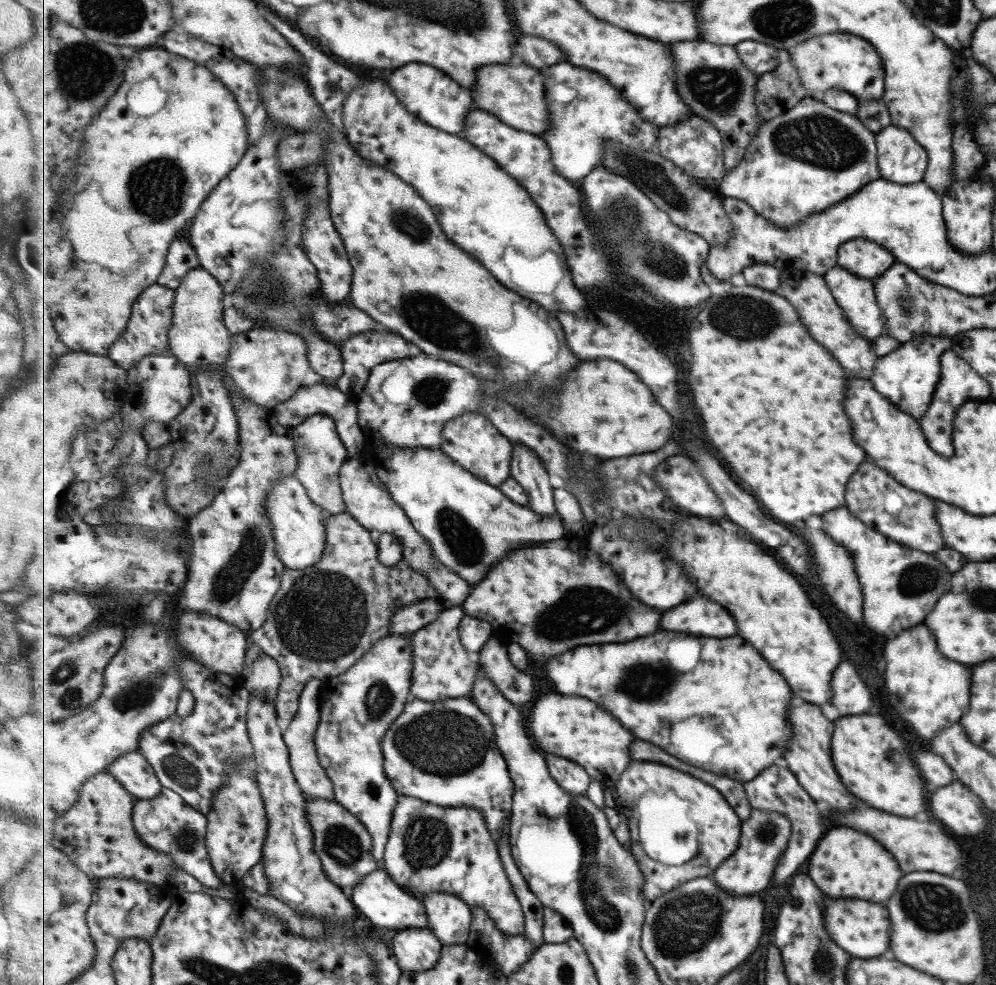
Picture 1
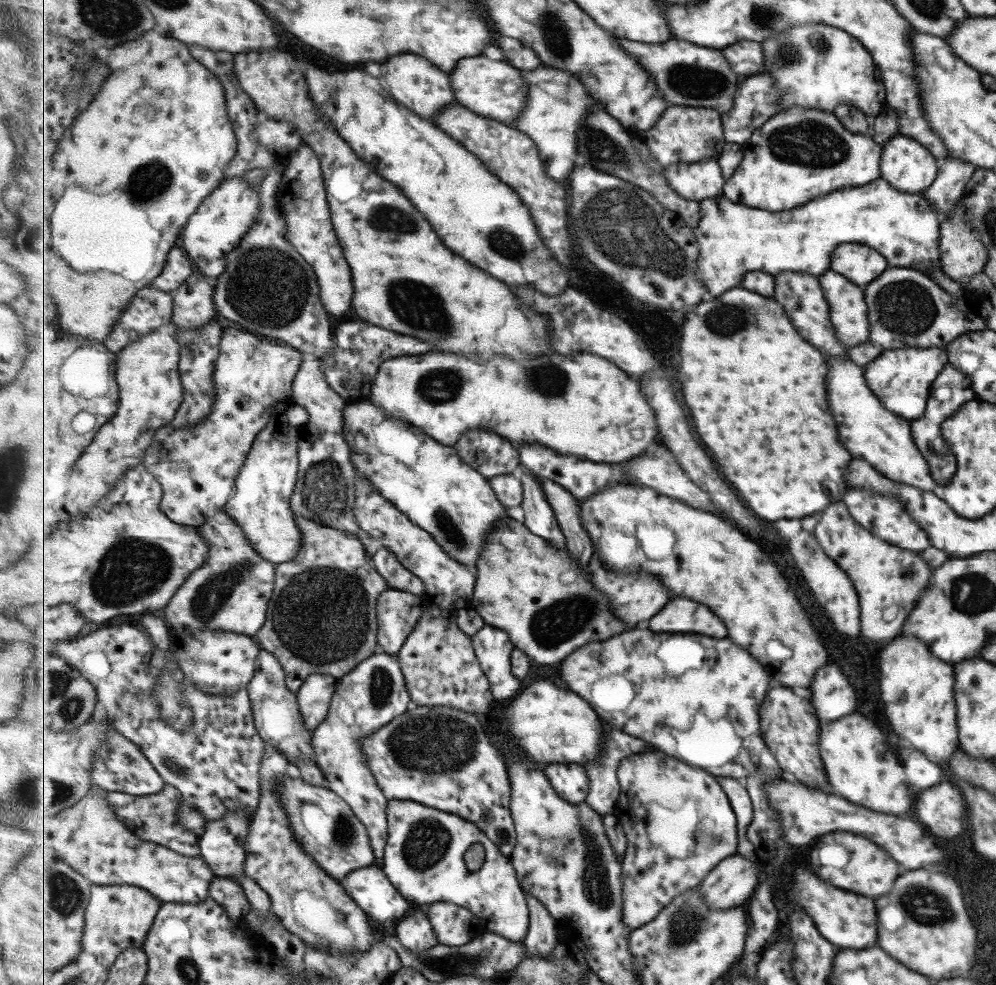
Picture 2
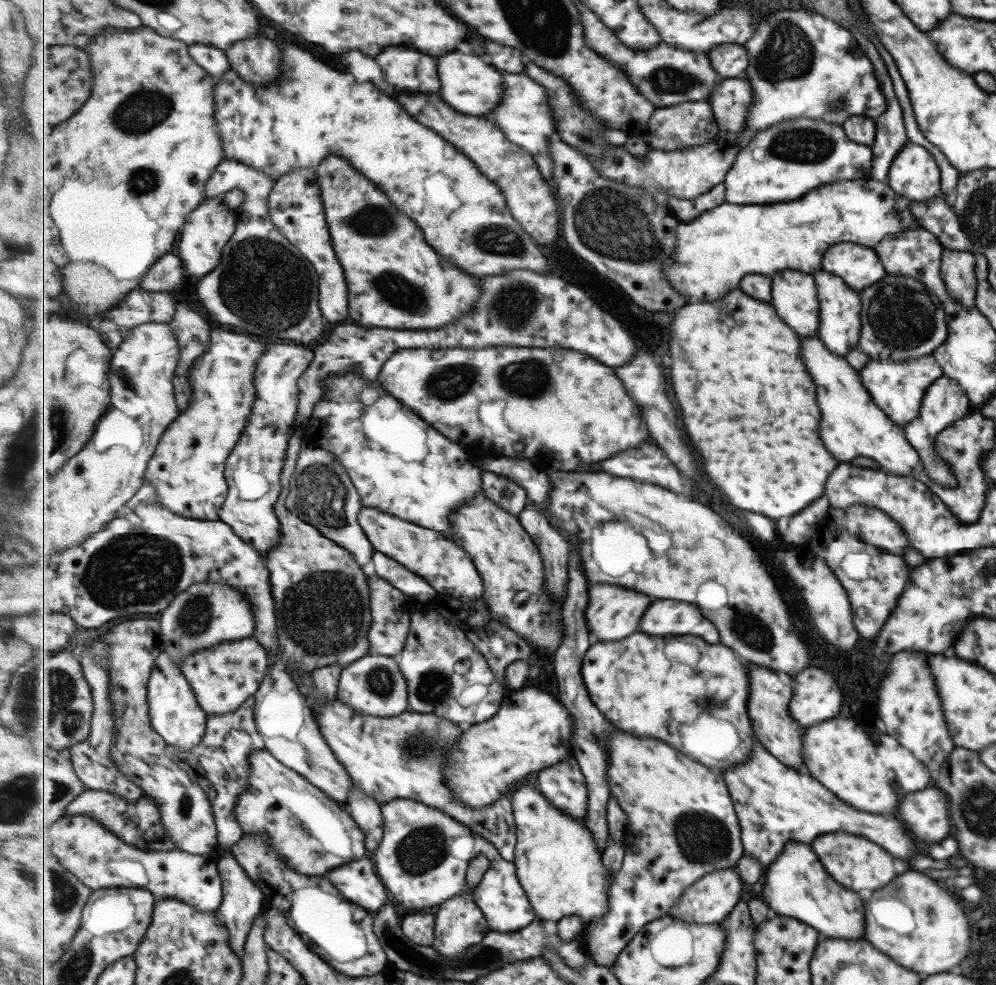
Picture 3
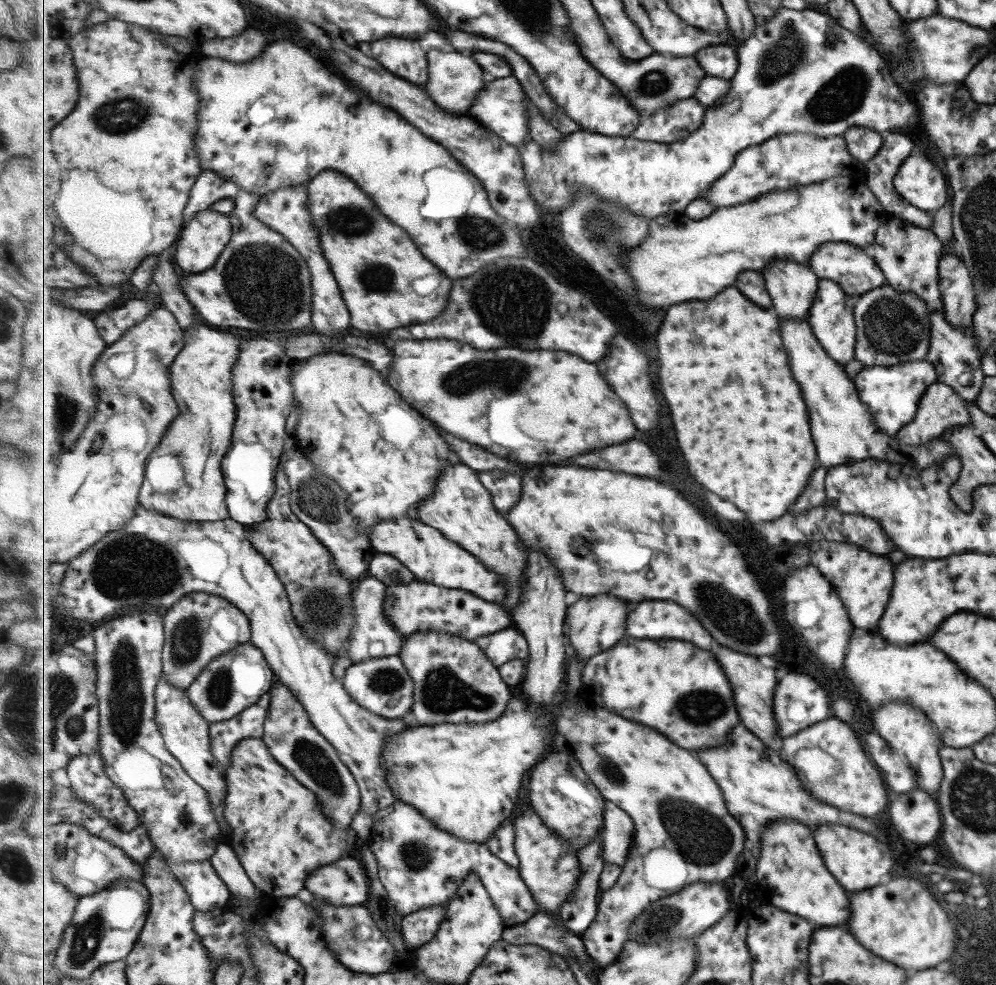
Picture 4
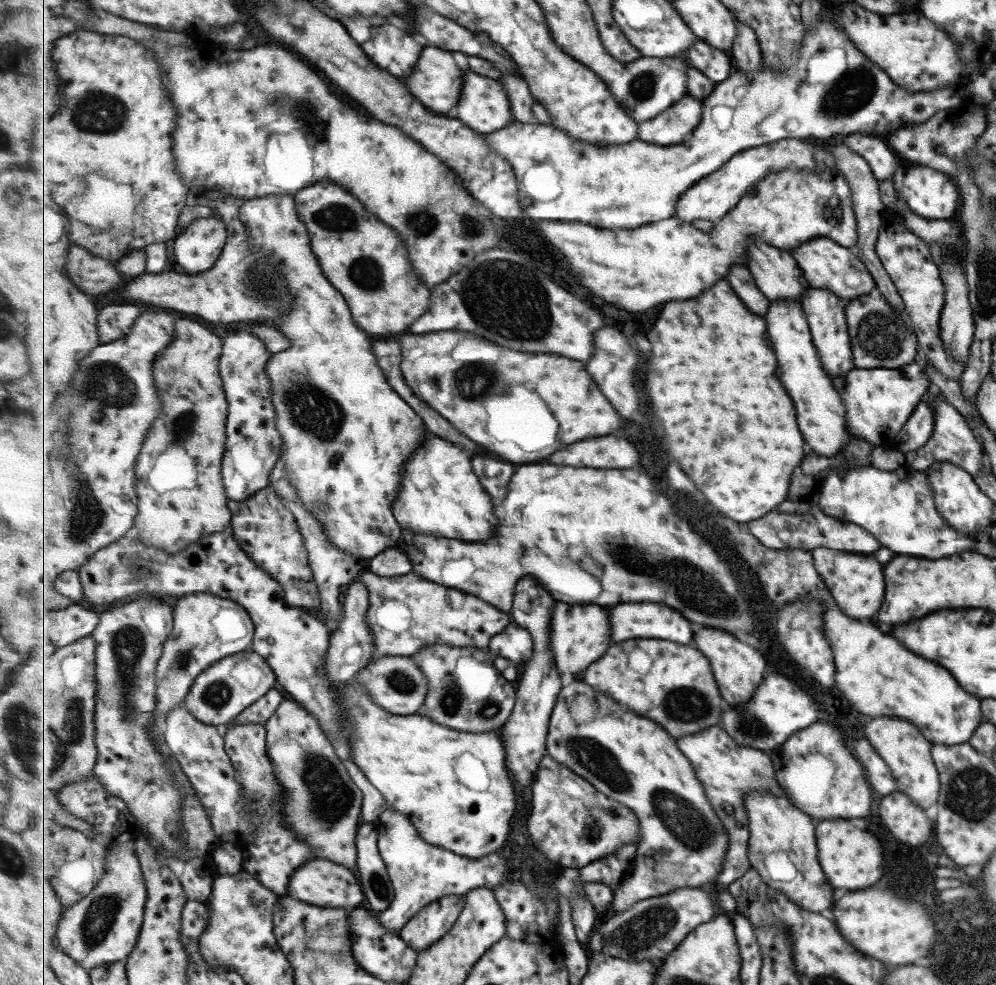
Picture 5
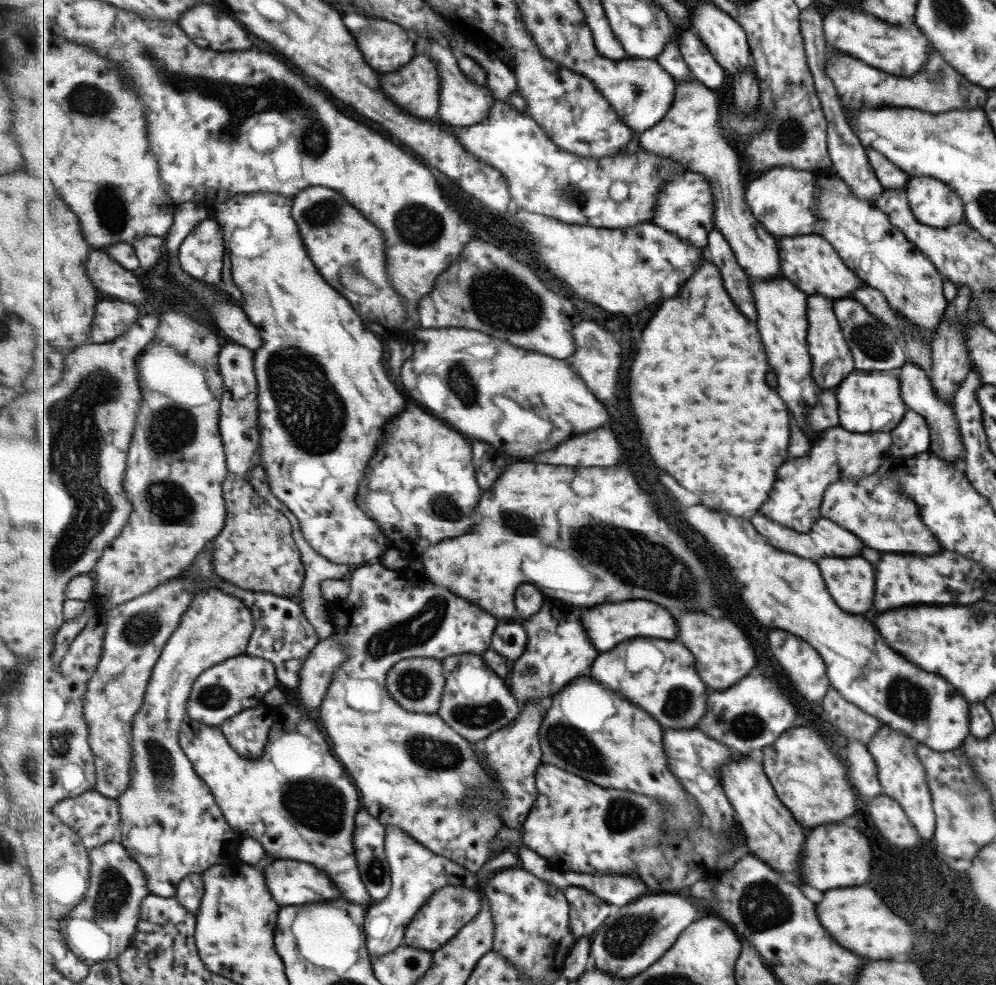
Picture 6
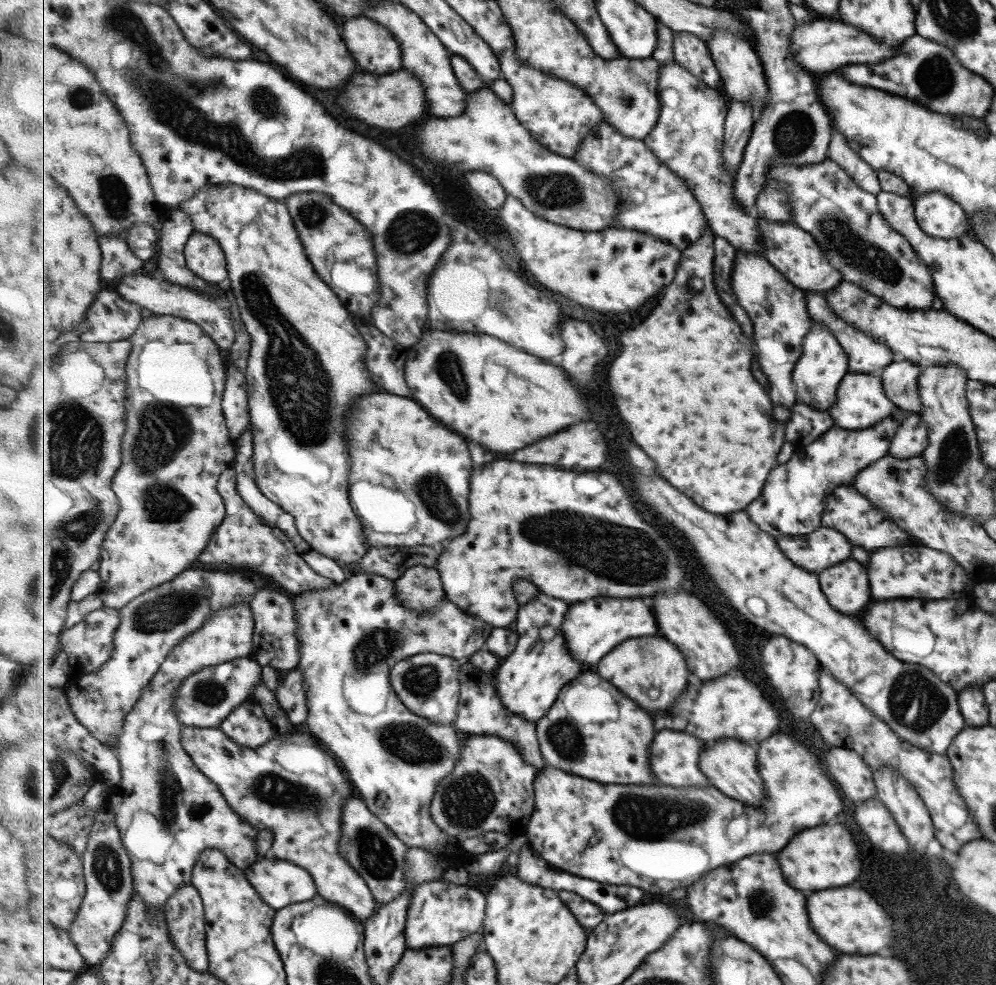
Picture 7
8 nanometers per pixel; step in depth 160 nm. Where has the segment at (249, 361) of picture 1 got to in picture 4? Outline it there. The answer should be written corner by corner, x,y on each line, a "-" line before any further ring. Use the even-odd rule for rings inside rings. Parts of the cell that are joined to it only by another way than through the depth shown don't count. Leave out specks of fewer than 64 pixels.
194,326
186,330
184,349
172,364
172,393
176,397
180,416
169,425
160,446
153,451
152,458
167,462
167,456
175,456
179,462
167,464
149,464
146,469
146,480
141,488
140,504
157,511
169,518
192,522
218,522
230,518
228,510
228,488
224,478
223,462
232,449
233,433
237,420
237,403
232,370
241,352
242,342
219,330
211,330
207,326

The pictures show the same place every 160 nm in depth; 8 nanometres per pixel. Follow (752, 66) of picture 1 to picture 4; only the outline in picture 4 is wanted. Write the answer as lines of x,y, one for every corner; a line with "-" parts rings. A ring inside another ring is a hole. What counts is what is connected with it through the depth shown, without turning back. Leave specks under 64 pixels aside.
725,44
708,46
701,49
694,57
709,76
729,81
736,76
737,69
740,68
738,51
735,52
735,48

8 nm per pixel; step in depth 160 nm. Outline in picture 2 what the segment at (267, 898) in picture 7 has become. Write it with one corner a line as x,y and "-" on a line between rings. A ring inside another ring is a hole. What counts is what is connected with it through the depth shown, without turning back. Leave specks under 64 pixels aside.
380,863
349,873
341,880
353,900
379,922
409,916
416,905
404,897
389,880

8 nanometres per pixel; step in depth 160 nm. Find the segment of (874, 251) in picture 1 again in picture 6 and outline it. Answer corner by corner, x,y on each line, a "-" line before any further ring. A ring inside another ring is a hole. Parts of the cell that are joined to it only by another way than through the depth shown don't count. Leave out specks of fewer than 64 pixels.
819,234
781,237
778,242
784,276
791,282
797,282
797,286
807,295
819,294
831,300
843,299
865,285
859,275
845,265
836,248

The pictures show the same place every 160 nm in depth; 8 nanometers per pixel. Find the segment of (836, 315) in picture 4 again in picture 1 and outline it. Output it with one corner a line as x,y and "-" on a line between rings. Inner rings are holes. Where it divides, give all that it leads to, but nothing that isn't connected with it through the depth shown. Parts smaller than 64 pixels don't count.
833,266
821,277
857,334
872,340
884,334
884,318
876,305
873,281

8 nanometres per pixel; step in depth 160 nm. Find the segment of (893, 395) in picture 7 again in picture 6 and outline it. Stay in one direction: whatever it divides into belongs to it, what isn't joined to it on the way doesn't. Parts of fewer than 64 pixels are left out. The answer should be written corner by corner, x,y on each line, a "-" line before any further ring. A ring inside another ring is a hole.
905,362
896,370
896,377
899,381
900,397
906,410
912,410
926,420
930,440
929,454
933,454
933,456
937,456
937,458
949,463
961,462
964,455
964,447
954,410
951,405
945,404
936,397
927,377
927,372
913,363

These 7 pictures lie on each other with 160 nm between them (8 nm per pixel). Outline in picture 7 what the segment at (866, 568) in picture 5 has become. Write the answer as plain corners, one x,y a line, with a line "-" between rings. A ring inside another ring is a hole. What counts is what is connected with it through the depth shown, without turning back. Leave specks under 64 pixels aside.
853,560
839,562
819,574
821,590
825,590
828,602
831,602
841,614
853,614
865,608
869,602
869,588
865,568

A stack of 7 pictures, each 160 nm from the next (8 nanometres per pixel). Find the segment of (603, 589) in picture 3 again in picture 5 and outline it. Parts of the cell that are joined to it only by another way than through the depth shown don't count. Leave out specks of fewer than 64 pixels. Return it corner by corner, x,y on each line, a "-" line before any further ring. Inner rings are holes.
556,602
555,613
552,614
551,649
560,674
586,671
594,662
605,656
613,644
609,618
611,614
603,606
595,606
595,604
579,606
579,604

